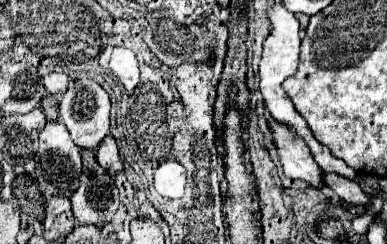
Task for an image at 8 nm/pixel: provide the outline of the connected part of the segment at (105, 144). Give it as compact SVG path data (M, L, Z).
M107 134L107 138L103 138L103 142L99 144L99 148L97 148L97 162L111 176L115 176L117 172L123 170L123 162L119 158L119 150L117 150L115 138L111 134Z

